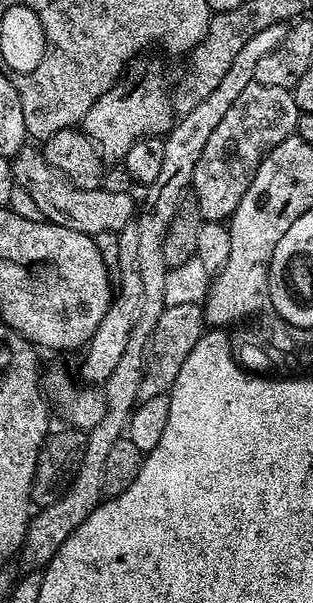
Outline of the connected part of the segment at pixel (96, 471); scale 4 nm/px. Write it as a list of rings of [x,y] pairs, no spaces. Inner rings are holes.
[[[278,23],[269,25],[269,29],[261,29],[261,33],[253,33],[253,37],[249,37],[248,43],[241,48],[241,53],[233,57],[233,65],[229,65],[217,89],[213,89],[213,93],[209,93],[209,97],[205,97],[205,101],[201,101],[197,109],[182,116],[172,130],[164,136],[165,162],[161,164],[161,173],[157,176],[157,181],[149,184],[151,191],[160,191],[159,200],[149,204],[147,211],[140,210],[133,223],[133,232],[136,235],[136,265],[140,269],[144,293],[141,317],[137,325],[133,325],[133,333],[129,333],[129,345],[125,345],[125,353],[121,355],[121,361],[117,361],[117,369],[109,373],[105,384],[107,408],[100,423],[86,432],[83,459],[79,462],[79,471],[75,474],[75,480],[69,484],[67,492],[61,498],[52,499],[50,503],[40,506],[27,524],[27,532],[21,548],[21,560],[23,559],[24,565],[28,567],[26,568],[28,572],[39,573],[43,568],[48,567],[53,557],[57,557],[57,549],[61,549],[61,545],[69,541],[73,529],[77,529],[81,521],[85,521],[85,517],[89,517],[89,513],[93,513],[99,508],[99,504],[104,502],[105,457],[109,457],[109,449],[113,449],[113,445],[124,438],[127,422],[140,402],[143,370],[147,364],[147,346],[151,340],[153,325],[157,325],[157,317],[161,317],[165,306],[165,277],[169,270],[165,265],[165,233],[169,229],[171,219],[176,218],[181,207],[175,201],[175,191],[170,191],[169,188],[182,187],[187,191],[192,186],[194,169],[198,158],[201,157],[201,149],[205,149],[213,129],[217,129],[217,124],[225,117],[233,101],[241,97],[245,85],[255,82],[257,61],[261,61],[261,57],[265,57],[267,53],[273,53],[273,49],[277,49],[277,45],[285,41],[288,30],[287,23]]]

